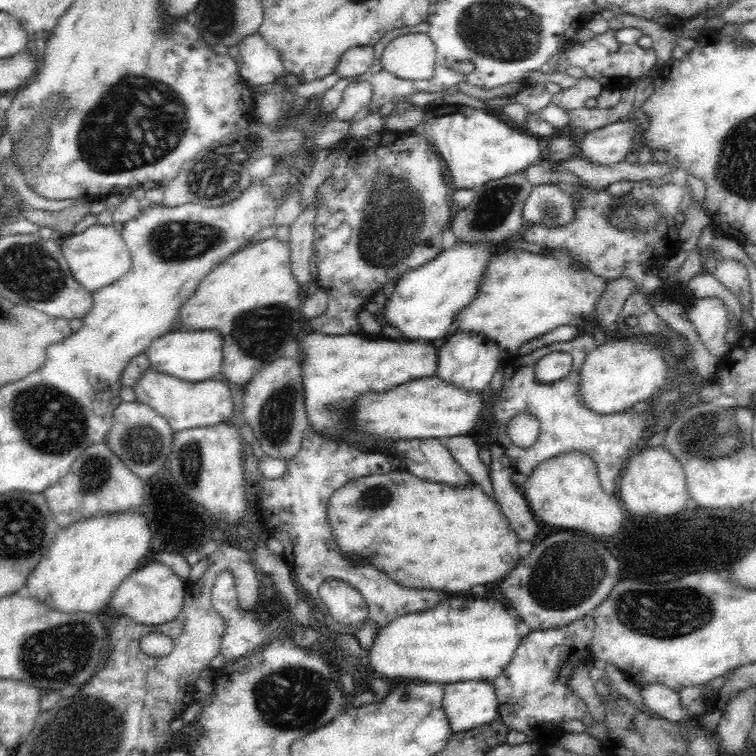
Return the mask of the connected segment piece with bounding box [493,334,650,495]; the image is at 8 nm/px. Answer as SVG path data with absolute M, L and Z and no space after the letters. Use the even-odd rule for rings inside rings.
M579 334L568 342L555 342L548 346L533 350L530 354L520 356L516 360L508 360L504 364L504 376L502 390L493 404L493 414L497 420L499 431L496 442L502 445L506 455L510 457L512 466L524 476L529 477L537 464L547 458L567 453L570 451L582 451L590 454L592 461L598 467L598 479L600 486L608 495L616 494L616 485L619 483L618 476L629 457L628 450L633 448L638 438L644 436L644 432L650 426L650 412L636 412L626 409L619 413L603 415L590 411L588 407L581 404L577 394L580 383L578 383L579 370L588 352L596 348L593 335ZM550 351L569 352L573 358L571 372L565 378L550 384L542 384L534 378L536 361ZM518 413L530 413L540 421L540 434L536 442L528 448L516 446L506 434L506 422L512 420Z

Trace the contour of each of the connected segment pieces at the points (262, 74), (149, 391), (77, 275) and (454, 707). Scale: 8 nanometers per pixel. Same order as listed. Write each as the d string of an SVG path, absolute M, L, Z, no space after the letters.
M259 33L246 36L238 45L242 58L241 78L248 86L267 86L283 76L279 51Z
M148 367L139 376L137 383L131 387L134 390L136 401L147 404L163 416L174 433L194 427L230 422L234 414L232 394L228 383L224 381L214 381L211 378L203 381L185 381Z
M94 224L79 234L71 233L59 239L62 254L73 277L90 292L116 282L131 270L131 254L120 232L112 225Z
M473 680L444 685L442 709L453 733L488 724L499 716L496 689L493 683Z

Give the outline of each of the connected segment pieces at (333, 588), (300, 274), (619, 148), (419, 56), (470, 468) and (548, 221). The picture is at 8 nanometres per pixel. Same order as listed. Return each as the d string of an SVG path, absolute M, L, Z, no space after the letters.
M328 579L318 590L330 616L342 625L358 625L368 616L368 605L356 588L338 579Z
M318 203L302 209L289 226L290 267L298 285L306 289L311 282L310 255L314 245L314 220Z
M624 119L598 130L587 131L578 144L578 155L601 166L618 164L633 148L632 134L636 126L634 121Z
M423 33L398 36L383 51L381 65L404 80L430 80L435 66L435 45Z
M470 434L451 436L446 438L444 445L452 453L453 459L470 475L471 480L495 500L489 469L478 457L480 454L476 440L470 438Z
M552 183L529 187L522 209L526 224L544 224L546 227L567 225L572 222L574 213L570 194Z

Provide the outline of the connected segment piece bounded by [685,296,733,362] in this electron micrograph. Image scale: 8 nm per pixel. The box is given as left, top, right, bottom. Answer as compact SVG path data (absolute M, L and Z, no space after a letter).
M712 296L696 299L688 304L685 311L710 353L718 358L718 362L725 358L733 345L724 339L729 326L729 314L722 300Z

